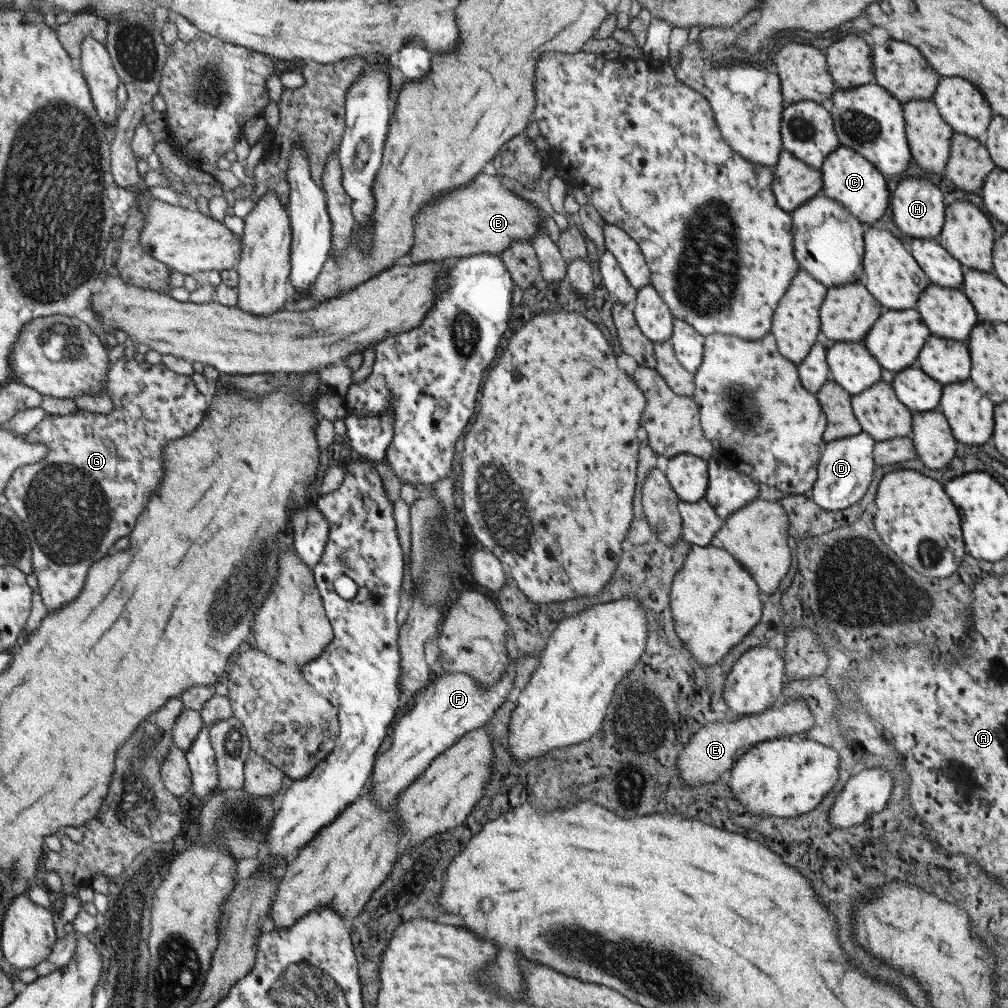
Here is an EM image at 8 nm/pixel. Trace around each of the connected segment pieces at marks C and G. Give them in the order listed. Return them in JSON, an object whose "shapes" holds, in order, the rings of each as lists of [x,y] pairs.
{"shapes":[[[[839,145],[832,151],[819,168],[822,173],[822,194],[832,200],[838,201],[852,216],[860,222],[869,222],[876,225],[876,220],[882,218],[884,210],[888,208],[890,192],[886,185],[886,178],[867,158],[856,150]]],[[[124,356],[112,363],[110,370],[108,370],[106,393],[112,399],[113,408],[110,414],[89,413],[88,410],[77,408],[75,413],[67,414],[66,417],[64,417],[64,414],[60,414],[60,417],[46,415],[44,420],[28,435],[24,436],[24,438],[28,440],[28,443],[44,444],[49,449],[48,456],[44,460],[36,462],[36,464],[16,468],[12,473],[11,481],[8,482],[5,489],[8,506],[14,510],[24,523],[24,528],[29,538],[33,572],[36,573],[40,596],[42,596],[42,602],[44,602],[44,606],[46,606],[48,612],[56,612],[56,610],[64,608],[68,602],[72,602],[80,594],[80,590],[84,588],[84,582],[86,582],[90,566],[96,560],[108,556],[108,550],[112,548],[112,544],[118,538],[129,536],[132,528],[134,528],[134,524],[136,524],[136,520],[138,520],[138,516],[140,516],[140,512],[148,504],[148,498],[152,496],[152,492],[157,487],[160,487],[164,481],[164,459],[162,459],[162,456],[165,454],[165,449],[169,446],[170,442],[193,434],[204,421],[206,410],[208,410],[209,406],[206,403],[206,396],[196,389],[191,376],[178,374],[168,369],[162,362],[150,364],[146,360],[139,362],[136,358],[127,360],[124,359]]]]}

